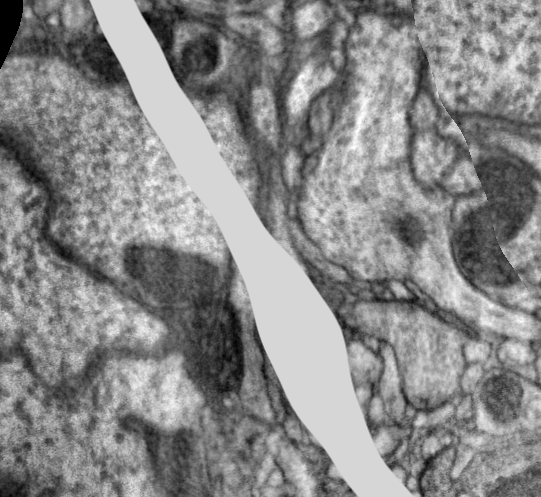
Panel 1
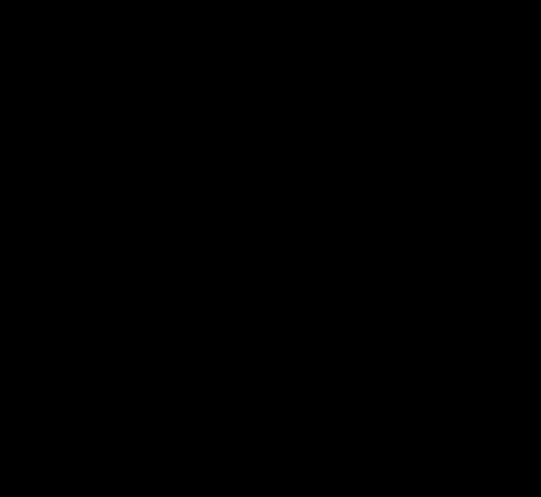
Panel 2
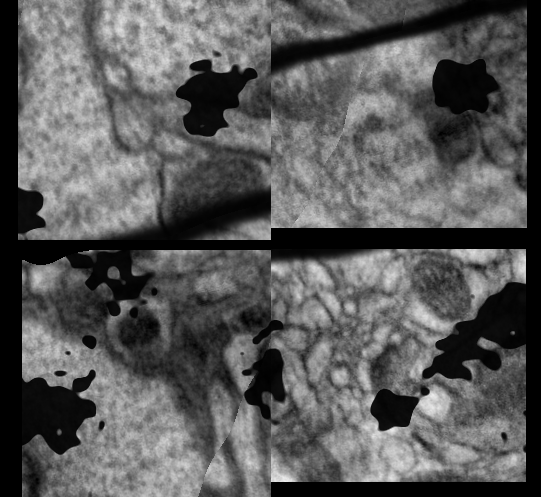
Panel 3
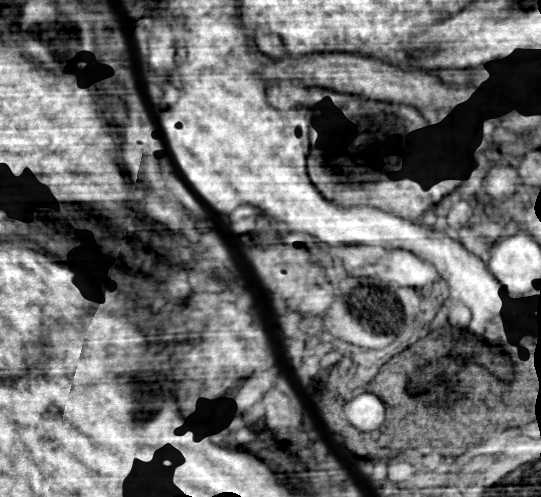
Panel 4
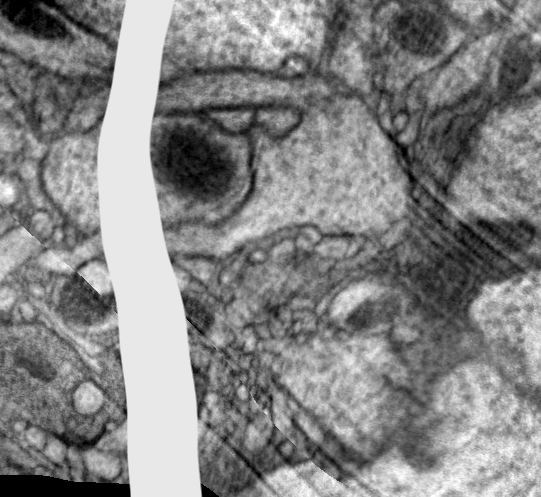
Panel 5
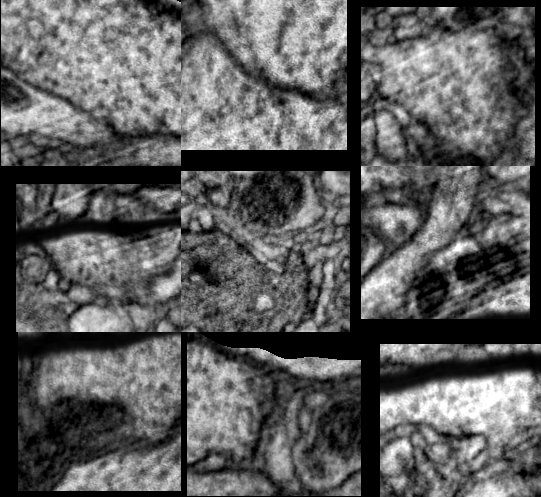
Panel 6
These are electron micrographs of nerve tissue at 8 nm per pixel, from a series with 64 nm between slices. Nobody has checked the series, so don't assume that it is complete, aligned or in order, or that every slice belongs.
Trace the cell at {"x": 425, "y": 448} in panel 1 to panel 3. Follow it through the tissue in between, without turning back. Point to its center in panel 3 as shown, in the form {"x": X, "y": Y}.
{"x": 380, "y": 335}

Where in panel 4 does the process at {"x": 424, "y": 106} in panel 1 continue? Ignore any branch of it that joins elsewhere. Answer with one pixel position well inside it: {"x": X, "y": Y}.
{"x": 270, "y": 44}

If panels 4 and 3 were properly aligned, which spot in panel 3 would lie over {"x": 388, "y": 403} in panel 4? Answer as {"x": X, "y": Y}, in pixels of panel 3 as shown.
{"x": 462, "y": 398}

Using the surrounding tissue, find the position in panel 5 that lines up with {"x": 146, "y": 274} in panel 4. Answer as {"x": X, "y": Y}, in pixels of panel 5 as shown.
{"x": 430, "y": 318}

